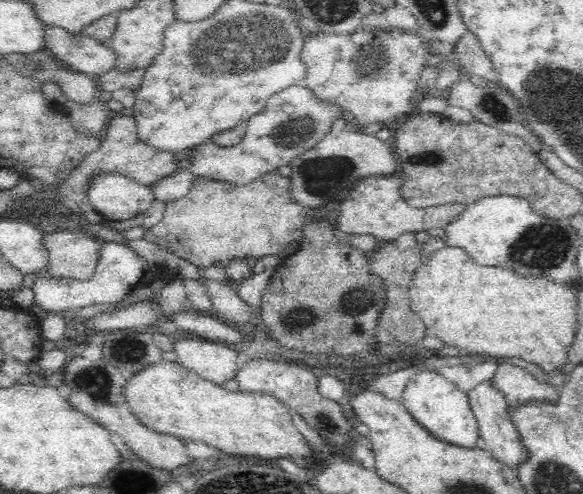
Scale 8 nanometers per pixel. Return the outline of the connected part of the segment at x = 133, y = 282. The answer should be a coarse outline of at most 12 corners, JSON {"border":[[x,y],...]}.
{"border":[[105,242],[93,278],[36,275],[33,303],[58,314],[117,304],[143,285],[147,260]]}

